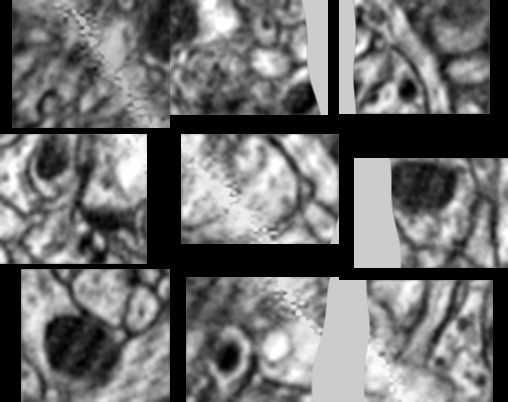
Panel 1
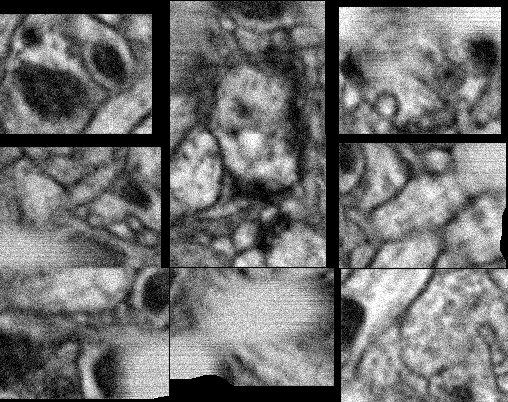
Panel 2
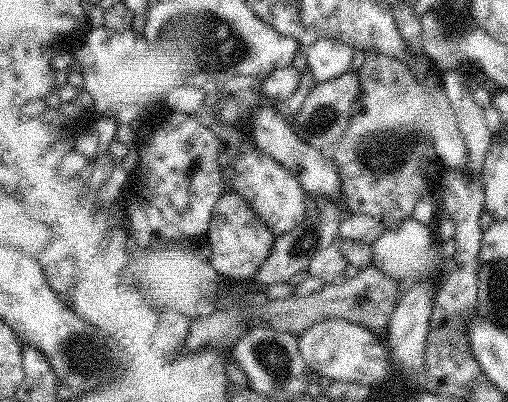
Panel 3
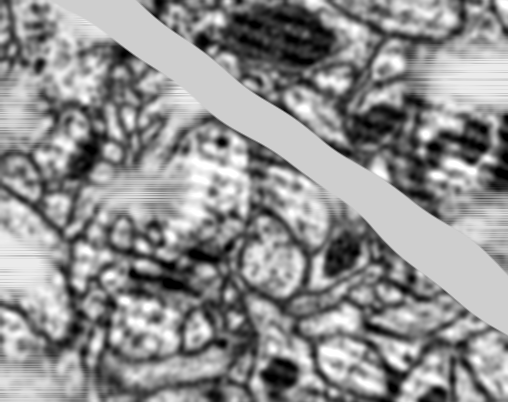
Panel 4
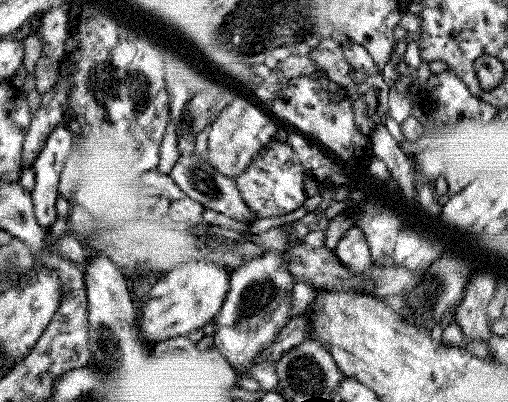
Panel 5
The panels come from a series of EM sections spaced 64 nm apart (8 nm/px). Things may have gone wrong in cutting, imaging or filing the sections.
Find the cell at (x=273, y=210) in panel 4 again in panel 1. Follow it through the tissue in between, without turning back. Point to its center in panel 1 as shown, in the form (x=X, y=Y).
(x=268, y=190)

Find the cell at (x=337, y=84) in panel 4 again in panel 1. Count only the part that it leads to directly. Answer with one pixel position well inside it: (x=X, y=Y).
(x=270, y=64)

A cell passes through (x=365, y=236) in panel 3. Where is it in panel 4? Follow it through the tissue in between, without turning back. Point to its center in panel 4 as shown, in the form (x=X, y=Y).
(x=304, y=303)

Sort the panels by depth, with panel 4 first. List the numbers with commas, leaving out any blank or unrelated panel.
4, 5, 3, 2, 1

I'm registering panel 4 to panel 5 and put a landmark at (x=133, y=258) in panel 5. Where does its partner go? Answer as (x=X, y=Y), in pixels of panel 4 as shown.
(x=406, y=335)

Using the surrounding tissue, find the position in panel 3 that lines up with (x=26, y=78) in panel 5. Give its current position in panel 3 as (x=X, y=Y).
(x=484, y=124)

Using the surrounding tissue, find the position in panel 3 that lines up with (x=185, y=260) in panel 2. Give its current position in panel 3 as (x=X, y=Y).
(x=239, y=325)

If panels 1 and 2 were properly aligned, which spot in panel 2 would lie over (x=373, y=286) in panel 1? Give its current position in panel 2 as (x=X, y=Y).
(x=73, y=208)

